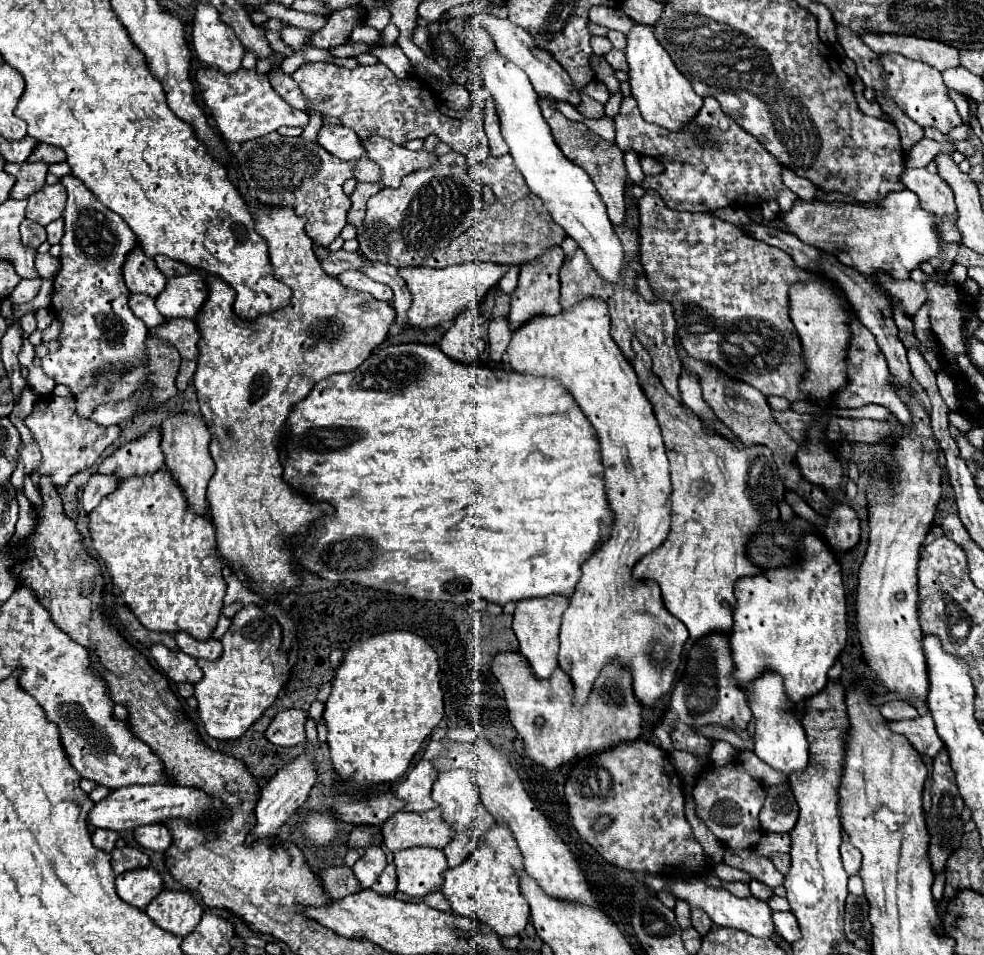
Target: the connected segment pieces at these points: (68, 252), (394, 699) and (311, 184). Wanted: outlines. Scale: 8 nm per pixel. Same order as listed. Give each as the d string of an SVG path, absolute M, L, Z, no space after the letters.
M65 175L59 181L67 191L67 207L63 211L65 235L61 239L59 255L61 267L55 275L51 307L61 323L61 333L57 337L61 347L57 353L47 353L47 357L41 359L41 367L51 379L67 385L71 395L77 395L87 387L93 387L97 379L109 371L129 373L129 369L145 365L145 361L149 361L149 333L127 305L129 289L121 275L125 255L135 247L137 237L129 225L99 203L77 177Z
M389 631L375 637L359 639L345 653L341 665L335 669L333 691L325 703L323 721L327 725L327 743L331 749L331 763L345 781L349 791L369 789L373 783L397 781L405 775L413 755L421 749L425 737L443 719L443 691L439 687L439 663L431 645L411 631Z
M269 133L253 141L245 141L235 153L239 169L251 193L263 205L291 205L299 217L307 219L307 235L327 247L345 227L345 215L351 203L341 185L351 179L351 167L327 153L319 143L301 141L301 137L281 137Z

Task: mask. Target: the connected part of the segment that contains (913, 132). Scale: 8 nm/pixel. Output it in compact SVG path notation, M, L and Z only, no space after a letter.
M883 99L879 105L881 105L881 109L883 109L887 115L891 115L891 117L895 119L895 127L899 129L901 147L903 147L905 153L907 153L915 143L919 143L919 141L923 139L923 129L921 129L915 121L911 121L899 107L895 107L893 101Z

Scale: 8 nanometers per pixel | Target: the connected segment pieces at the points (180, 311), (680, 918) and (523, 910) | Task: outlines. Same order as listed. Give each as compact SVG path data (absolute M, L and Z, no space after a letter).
M193 271L185 277L169 277L165 289L161 291L161 297L155 297L155 305L165 317L195 319L205 299L205 277Z
M677 901L675 905L675 915L677 915L677 923L685 929L691 927L691 919L689 919L689 905L685 901Z
M493 825L477 849L455 869L443 873L443 895L449 899L455 915L471 917L487 925L495 935L515 937L521 935L529 921L529 905L521 897L519 879L513 869L523 867L521 851L505 825Z

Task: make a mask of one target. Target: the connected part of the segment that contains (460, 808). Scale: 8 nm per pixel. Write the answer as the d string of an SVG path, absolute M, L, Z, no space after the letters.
M455 769L449 773L439 773L433 783L431 797L439 803L443 819L451 825L455 835L473 827L473 811L481 799L469 771Z

